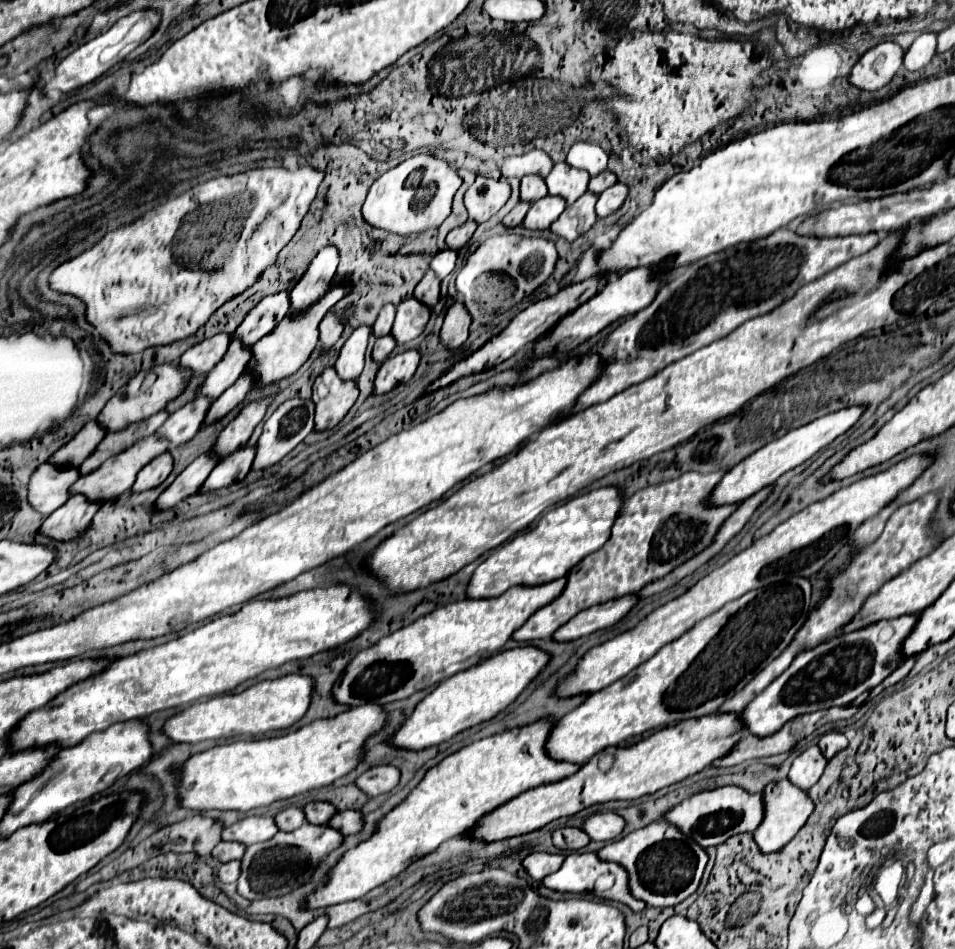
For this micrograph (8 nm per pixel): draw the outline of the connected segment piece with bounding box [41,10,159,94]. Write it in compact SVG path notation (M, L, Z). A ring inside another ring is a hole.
M155 10L133 12L133 14L117 20L107 32L103 32L103 34L95 36L93 40L81 44L75 52L71 52L67 58L63 58L55 68L55 76L43 86L41 94L47 94L49 90L61 90L63 94L69 94L69 92L97 80L111 66L121 62L131 50L135 50L139 44L143 44L157 30L157 26L159 26L159 14Z

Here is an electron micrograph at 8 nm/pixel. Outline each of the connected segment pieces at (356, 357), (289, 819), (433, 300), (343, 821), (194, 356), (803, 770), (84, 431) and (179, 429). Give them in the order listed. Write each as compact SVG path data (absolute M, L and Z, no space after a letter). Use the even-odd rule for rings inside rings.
M357 326L353 334L341 348L341 354L335 362L335 370L343 380L357 380L363 370L363 356L367 348L367 340L371 334L371 326Z
M285 808L281 810L277 816L275 816L275 824L279 830L283 832L291 832L291 830L297 830L301 824L305 822L305 814L301 808Z
M427 270L427 274L421 278L421 282L415 288L415 296L417 300L421 300L421 304L433 308L439 300L439 278L435 276L433 270Z
M357 810L337 812L337 814L327 822L327 826L335 828L335 830L341 832L343 836L347 836L347 834L357 834L357 832L361 830L361 826L363 826L363 822L361 822L361 812L357 812Z
M215 334L211 338L205 338L203 342L199 342L187 350L181 356L179 364L191 368L195 374L201 374L201 372L207 374L225 356L229 340L231 338L227 334Z
M811 746L801 756L795 758L789 770L789 780L799 788L809 790L821 778L825 764L827 764L827 758L821 754L819 746Z
M97 420L85 424L85 428L81 428L81 432L61 450L57 450L57 456L53 456L53 464L81 464L87 456L91 456L91 452L97 448L97 444L105 438L105 428L101 428L101 424Z
M197 396L195 400L187 402L183 408L173 412L169 416L169 420L157 432L161 432L161 436L169 438L171 446L185 444L185 440L191 440L199 432L211 404L213 404L213 400L209 396Z

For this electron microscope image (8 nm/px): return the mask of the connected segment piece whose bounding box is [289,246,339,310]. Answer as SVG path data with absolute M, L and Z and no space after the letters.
M325 246L321 252L317 252L317 256L311 260L301 280L289 292L293 310L309 308L309 304L317 302L329 290L337 264L339 264L339 250L335 246Z

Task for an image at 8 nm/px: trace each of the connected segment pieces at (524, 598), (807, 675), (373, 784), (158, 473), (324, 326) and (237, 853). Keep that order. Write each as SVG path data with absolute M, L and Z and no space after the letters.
M565 578L541 586L513 586L499 598L461 600L437 608L361 650L345 668L337 688L331 690L333 700L347 706L381 706L409 698L427 686L435 686L493 656L537 608L549 604L553 596L559 596L561 588L565 588Z
M913 616L879 620L863 630L837 636L815 646L813 650L799 652L791 666L739 714L741 724L749 734L763 738L775 734L795 716L817 712L829 706L851 704L859 694L869 692L895 670L885 668L885 664L893 660L893 652L897 652L897 644L901 644L901 636L905 636L909 628L913 628Z
M373 766L355 780L357 788L361 788L371 798L393 790L397 782L399 782L399 770L395 766Z
M169 452L153 458L139 474L137 480L133 484L133 492L143 492L143 490L151 490L155 486L159 486L173 470L173 458Z
M331 310L331 312L325 314L325 318L323 318L319 330L321 330L319 342L329 348L329 346L333 346L333 344L339 340L339 336L341 336L341 332L343 332L343 322L341 322L341 318Z
M219 842L219 844L213 848L211 854L213 854L219 862L231 862L231 860L239 860L243 850L245 850L245 846L243 846L243 844L237 844L237 842Z

